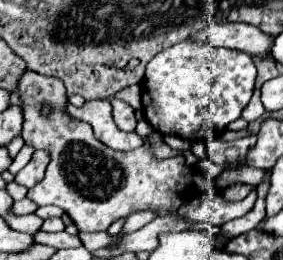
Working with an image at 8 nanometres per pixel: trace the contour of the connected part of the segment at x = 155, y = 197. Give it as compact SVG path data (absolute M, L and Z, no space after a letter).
M26 69L18 79L16 93L24 105L24 143L34 149L48 149L50 153L46 177L34 185L26 197L38 207L62 207L72 217L80 233L106 231L120 217L142 209L158 209L160 215L176 213L192 221L222 225L230 219L242 217L256 203L256 191L250 191L242 201L224 201L214 181L204 177L198 169L196 173L194 169L188 171L182 155L156 159L152 155L154 147L148 141L128 153L112 151L100 145L90 125L76 121L66 113L66 87L56 77L46 77Z

